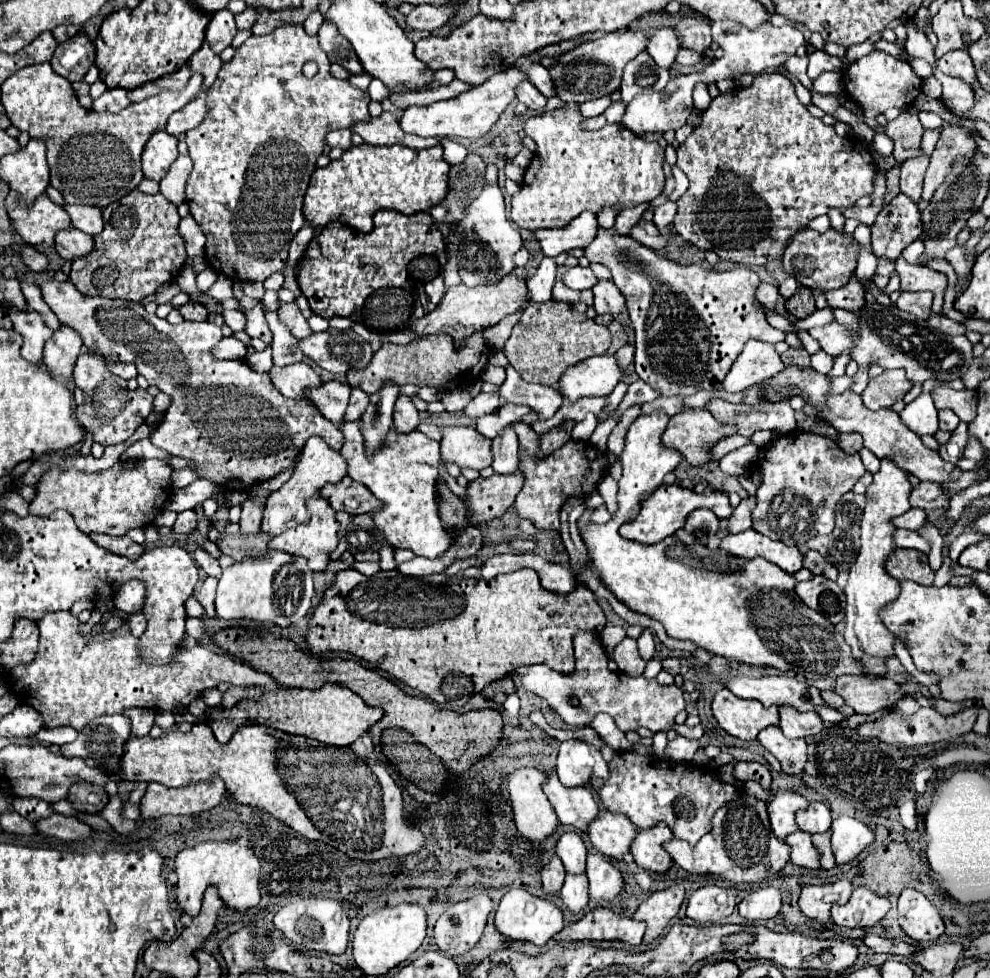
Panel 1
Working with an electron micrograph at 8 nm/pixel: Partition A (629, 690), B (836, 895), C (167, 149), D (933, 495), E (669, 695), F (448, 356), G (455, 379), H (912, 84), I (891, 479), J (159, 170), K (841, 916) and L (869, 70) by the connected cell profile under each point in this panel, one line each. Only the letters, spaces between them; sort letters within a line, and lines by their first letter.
A E
B
C J
D
F G
H L
I
K

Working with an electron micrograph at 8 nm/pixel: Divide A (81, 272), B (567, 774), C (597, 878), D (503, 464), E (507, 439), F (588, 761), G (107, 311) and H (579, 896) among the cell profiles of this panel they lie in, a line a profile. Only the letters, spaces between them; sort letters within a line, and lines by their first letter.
A
B F
C
D E
G
H

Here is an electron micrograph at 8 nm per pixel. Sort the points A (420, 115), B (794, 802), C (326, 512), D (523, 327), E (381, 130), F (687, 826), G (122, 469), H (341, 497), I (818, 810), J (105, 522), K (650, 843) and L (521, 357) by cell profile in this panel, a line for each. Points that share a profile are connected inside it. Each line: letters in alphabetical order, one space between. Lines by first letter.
A
B
C
D L
E
F
G J
H
I
K

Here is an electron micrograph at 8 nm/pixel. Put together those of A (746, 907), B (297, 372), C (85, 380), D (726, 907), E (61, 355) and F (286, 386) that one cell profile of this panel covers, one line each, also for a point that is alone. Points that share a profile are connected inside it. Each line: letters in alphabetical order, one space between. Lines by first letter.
A
B F
C
D
E

